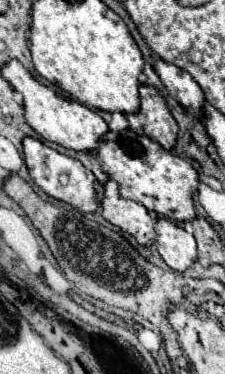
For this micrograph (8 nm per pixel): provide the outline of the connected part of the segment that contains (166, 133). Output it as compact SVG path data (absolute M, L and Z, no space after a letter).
M141 86L141 108L135 114L129 114L129 126L135 134L147 136L159 142L165 150L171 150L177 140L179 126L169 112L165 98L153 86Z

